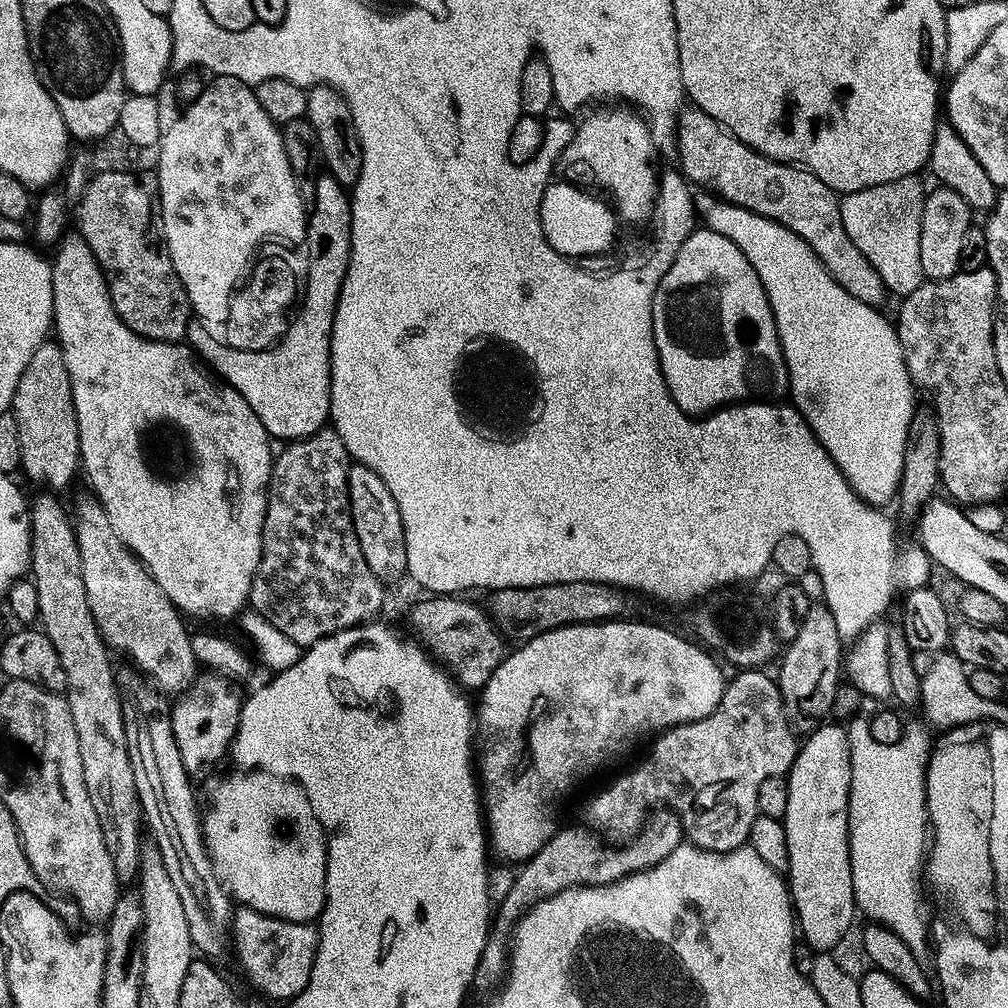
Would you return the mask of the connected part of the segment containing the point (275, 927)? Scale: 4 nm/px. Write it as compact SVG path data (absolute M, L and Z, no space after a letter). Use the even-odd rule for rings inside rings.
M243 906L230 916L230 948L236 951L236 960L244 976L264 996L287 1002L296 997L312 977L316 947L320 941L317 925L312 922L283 920L267 916Z

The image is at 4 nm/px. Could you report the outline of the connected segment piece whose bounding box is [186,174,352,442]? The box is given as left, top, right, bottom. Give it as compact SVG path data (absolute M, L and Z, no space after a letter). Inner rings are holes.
M321 174L312 188L310 211L307 213L307 242L308 277L302 280L302 299L295 309L296 317L291 317L286 333L272 347L261 352L231 348L217 333L216 337L204 322L189 323L186 337L199 359L223 383L246 398L269 437L277 441L280 439L280 442L301 440L320 431L330 420L332 327L350 262L352 201L345 185L327 174Z

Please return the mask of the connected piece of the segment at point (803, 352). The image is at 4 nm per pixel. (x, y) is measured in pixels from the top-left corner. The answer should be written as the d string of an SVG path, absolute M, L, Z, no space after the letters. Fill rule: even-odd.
M700 190L695 193L697 217L707 227L714 229L718 234L723 234L726 238L730 238L730 242L734 242L734 246L738 246L738 250L742 250L742 254L746 254L746 262L750 262L750 266L754 266L754 270L758 274L758 278L762 282L762 286L766 290L766 298L772 307L774 314L774 322L778 330L778 338L782 346L782 354L784 361L788 367L788 392L790 393L791 403L794 405L800 417L810 426L810 430L818 438L818 442L822 442L822 446L826 450L826 454L838 466L840 473L850 482L850 486L858 493L866 503L873 506L884 506L888 499L897 495L900 487L900 475L902 474L902 466L904 465L904 451L908 445L908 428L912 424L912 413L914 411L914 403L912 404L912 392L914 393L914 385L912 379L908 377L906 370L906 362L902 354L902 348L898 342L898 336L893 321L883 316L880 308L871 308L866 302L862 302L858 298L854 298L854 294L842 287L833 276L828 273L826 266L814 254L814 250L810 250L810 246L802 238L798 238L798 234L794 234L794 230L790 230L786 226L782 226L778 222L774 222L770 218L766 218L762 214L754 214L750 210L746 210L742 206L732 204L729 200L724 200L715 192Z

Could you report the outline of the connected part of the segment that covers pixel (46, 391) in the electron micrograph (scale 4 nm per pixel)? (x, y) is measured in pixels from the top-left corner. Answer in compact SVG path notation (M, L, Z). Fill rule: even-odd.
M45 342L38 346L38 350L34 350L26 370L20 375L16 393L12 396L10 415L14 422L18 422L22 472L34 483L45 484L45 489L66 487L72 475L81 467L80 439L70 374L66 370L59 343Z

